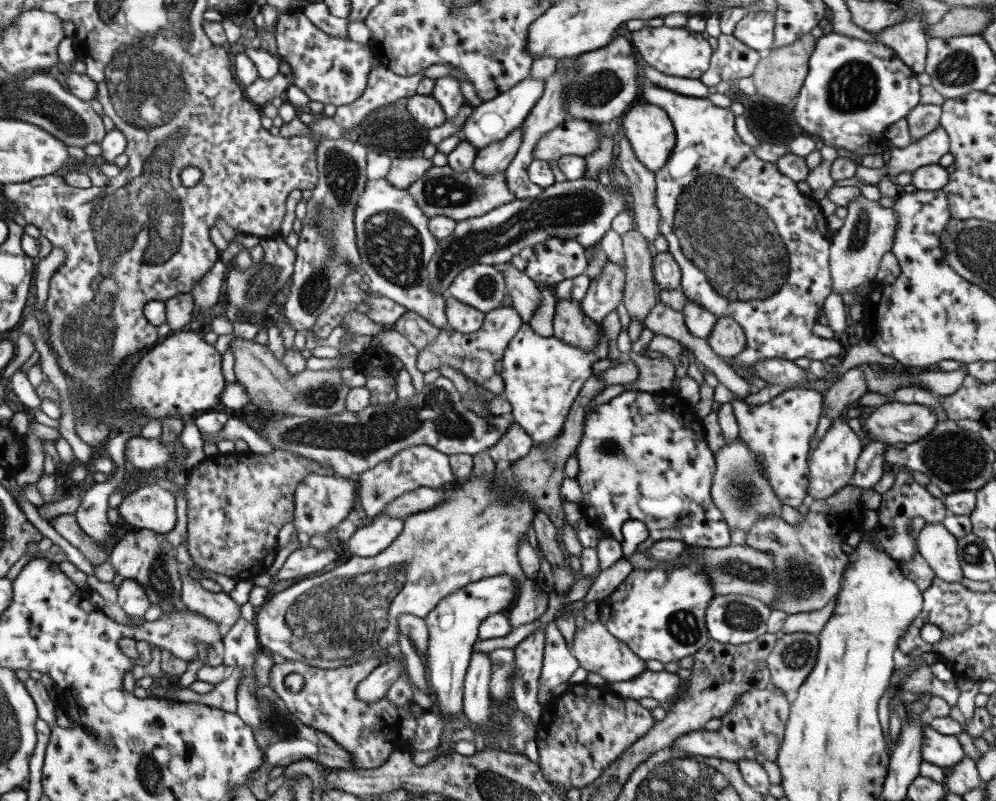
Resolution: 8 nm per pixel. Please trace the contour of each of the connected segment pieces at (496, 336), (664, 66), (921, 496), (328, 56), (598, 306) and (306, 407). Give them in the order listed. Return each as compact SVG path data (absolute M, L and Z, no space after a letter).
M512 306L497 307L484 313L481 326L467 334L457 332L449 326L438 329L438 335L425 348L417 351L415 367L418 372L425 373L436 370L439 365L447 365L451 369L461 371L467 378L484 387L492 394L500 394L504 389L503 381L496 375L498 365L511 337L523 324L521 317Z
M643 26L629 34L630 45L637 54L657 72L665 76L697 80L708 69L712 49L700 32L691 31L687 26L669 28Z
M900 470L894 474L893 484L881 495L879 508L876 508L877 522L873 527L875 538L880 547L889 554L889 557L897 561L913 560L917 553L914 546L909 543L908 524L912 521L910 518L921 517L924 524L941 523L943 527L956 539L971 533L971 522L968 516L955 516L947 512L942 498L933 497L925 486L919 485L913 477L911 471Z
M300 9L278 15L271 35L274 36L276 53L292 70L289 75L291 85L309 100L337 108L351 104L364 92L367 76L372 69L372 56L366 44L325 34L309 22Z
M607 260L601 272L590 279L588 289L578 302L581 312L594 323L599 323L622 300L624 267Z
M233 339L229 348L233 354L233 373L236 381L244 386L250 400L250 406L262 410L272 410L277 414L303 416L307 418L325 418L339 414L344 409L344 400L350 389L344 385L340 372L335 370L303 370L290 375L273 358L274 354L265 345L246 339Z

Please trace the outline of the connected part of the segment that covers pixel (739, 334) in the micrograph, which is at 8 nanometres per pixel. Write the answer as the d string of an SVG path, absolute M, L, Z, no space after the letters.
M729 317L716 319L706 341L716 356L723 360L735 358L746 346L742 328Z

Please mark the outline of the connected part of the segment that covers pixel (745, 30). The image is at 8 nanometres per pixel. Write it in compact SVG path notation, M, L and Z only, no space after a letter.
M747 12L734 25L732 35L746 47L752 48L753 50L771 50L774 46L773 29L774 12Z

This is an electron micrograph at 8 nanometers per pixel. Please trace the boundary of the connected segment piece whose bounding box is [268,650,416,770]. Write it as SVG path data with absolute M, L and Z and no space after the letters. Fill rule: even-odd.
M375 651L369 658L337 668L322 669L301 661L285 659L281 664L273 663L269 668L269 686L284 702L286 710L297 717L305 726L323 732L344 748L352 758L353 769L373 769L381 766L388 756L395 751L406 750L412 742L416 727L416 718L409 714L410 701L396 710L389 704L386 696L373 704L357 700L355 689L383 658L385 652ZM287 674L300 674L303 679L303 690L299 694L283 688L283 678Z

